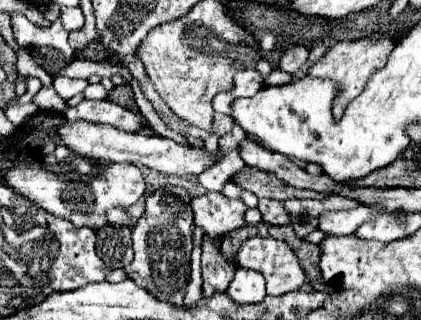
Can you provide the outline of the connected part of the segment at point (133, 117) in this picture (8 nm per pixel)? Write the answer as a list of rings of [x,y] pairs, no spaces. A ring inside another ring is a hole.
[[[108,99],[104,101],[80,101],[76,107],[68,109],[66,119],[70,121],[92,121],[92,123],[100,123],[100,125],[112,125],[120,131],[136,131],[136,129],[144,129],[148,125],[144,125],[144,119]]]

